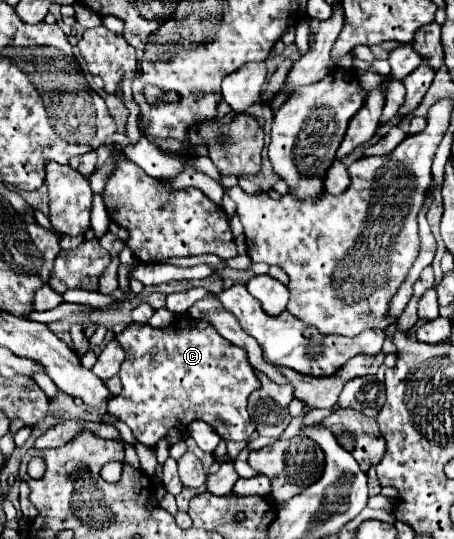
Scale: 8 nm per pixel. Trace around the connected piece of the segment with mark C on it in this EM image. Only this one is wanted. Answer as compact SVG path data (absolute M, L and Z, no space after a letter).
M190 317L174 319L170 327L164 329L138 327L136 323L130 323L122 333L116 335L116 341L124 347L126 353L124 363L120 367L122 393L108 401L106 411L118 417L120 421L124 421L132 429L138 443L146 447L154 447L160 439L166 437L166 433L172 427L180 429L182 425L186 429L194 419L208 423L224 441L248 439L254 433L256 425L252 423L246 405L248 405L248 395L260 389L260 381L254 369L250 369L246 351L228 343L210 323L196 321Z

